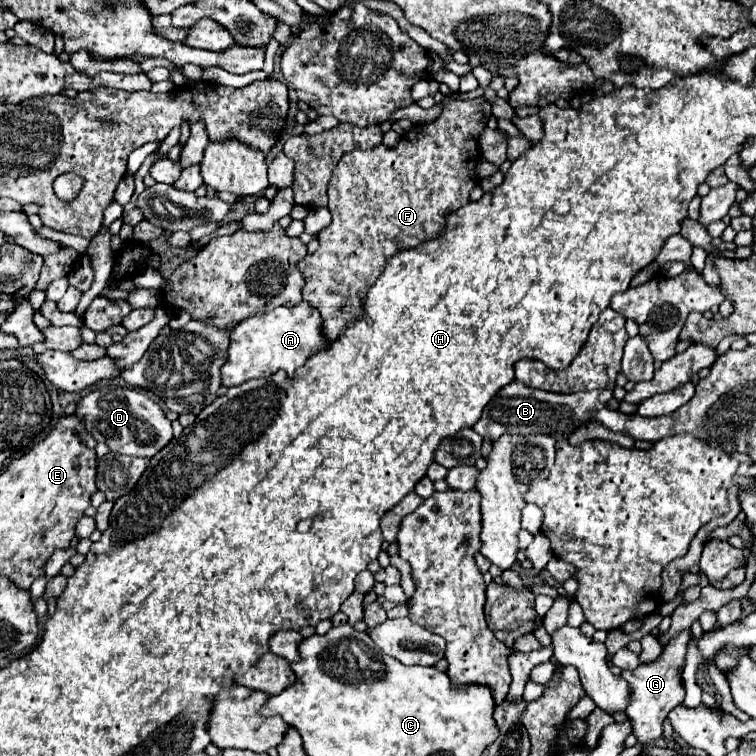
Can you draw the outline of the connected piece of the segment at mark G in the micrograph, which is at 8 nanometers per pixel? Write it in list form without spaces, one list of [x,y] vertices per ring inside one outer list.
[[[683,630],[677,638],[673,638],[665,648],[663,654],[649,664],[641,664],[635,670],[623,670],[621,676],[631,684],[631,704],[627,706],[627,716],[633,726],[633,736],[637,738],[643,748],[653,748],[655,742],[663,736],[663,720],[667,718],[669,710],[675,704],[681,704],[685,698],[683,684],[679,684],[679,668],[683,668],[683,656],[687,654],[687,640],[691,640],[691,632]]]

